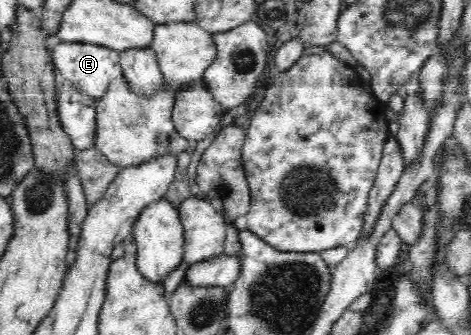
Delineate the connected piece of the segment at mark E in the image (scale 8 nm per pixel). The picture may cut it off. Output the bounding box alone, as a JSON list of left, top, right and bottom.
[51,42,122,98]

